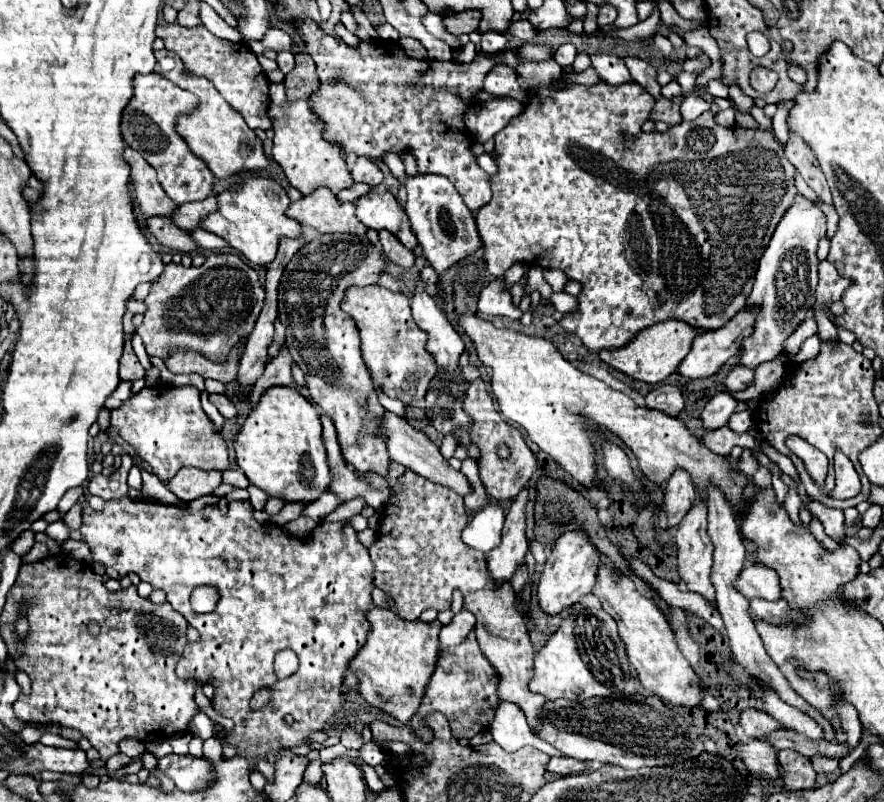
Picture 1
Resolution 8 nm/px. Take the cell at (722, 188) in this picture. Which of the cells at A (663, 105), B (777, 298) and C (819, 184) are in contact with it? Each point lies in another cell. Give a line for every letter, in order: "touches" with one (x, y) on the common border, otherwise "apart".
A: touches (651, 109)
B: touches (765, 250)
C: touches (789, 160)

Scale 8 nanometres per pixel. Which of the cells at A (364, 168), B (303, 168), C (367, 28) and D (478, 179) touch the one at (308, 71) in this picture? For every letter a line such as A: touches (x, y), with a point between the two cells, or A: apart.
A: apart
B: touches (298, 99)
C: apart
D: touches (315, 73)

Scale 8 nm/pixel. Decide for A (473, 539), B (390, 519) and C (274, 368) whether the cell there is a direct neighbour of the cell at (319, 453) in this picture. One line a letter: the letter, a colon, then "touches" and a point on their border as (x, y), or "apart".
A: apart
B: apart
C: touches (266, 391)

